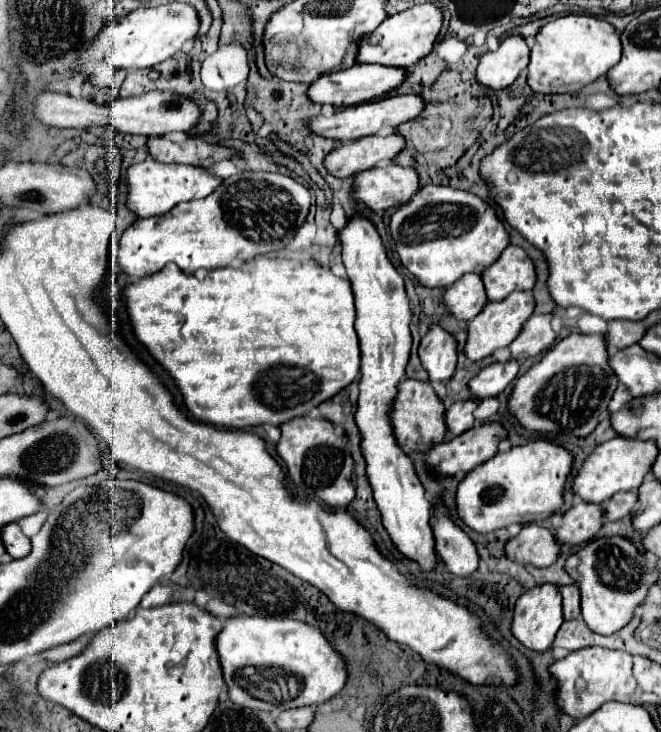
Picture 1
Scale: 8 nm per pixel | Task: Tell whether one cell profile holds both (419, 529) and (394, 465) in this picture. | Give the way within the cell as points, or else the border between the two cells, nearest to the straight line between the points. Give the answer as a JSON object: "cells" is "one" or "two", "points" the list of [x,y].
{"cells":"one","points":[[402,523]]}

